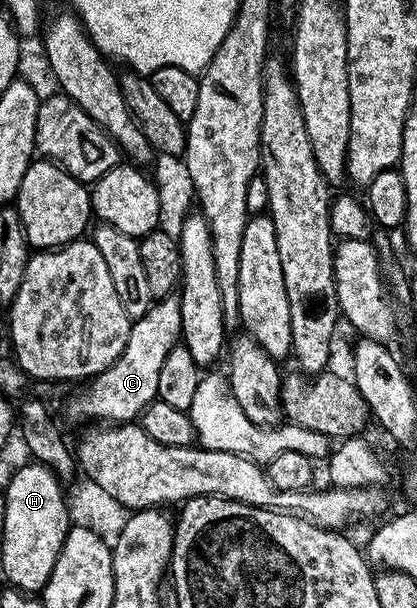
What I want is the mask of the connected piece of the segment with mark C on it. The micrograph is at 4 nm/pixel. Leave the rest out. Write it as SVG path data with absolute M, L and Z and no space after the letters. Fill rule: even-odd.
M170 295L160 298L140 319L132 322L127 335L127 347L115 359L111 368L103 370L77 394L70 396L65 413L71 420L85 421L91 417L97 423L133 423L148 405L158 400L159 371L167 355L181 341L181 299Z

